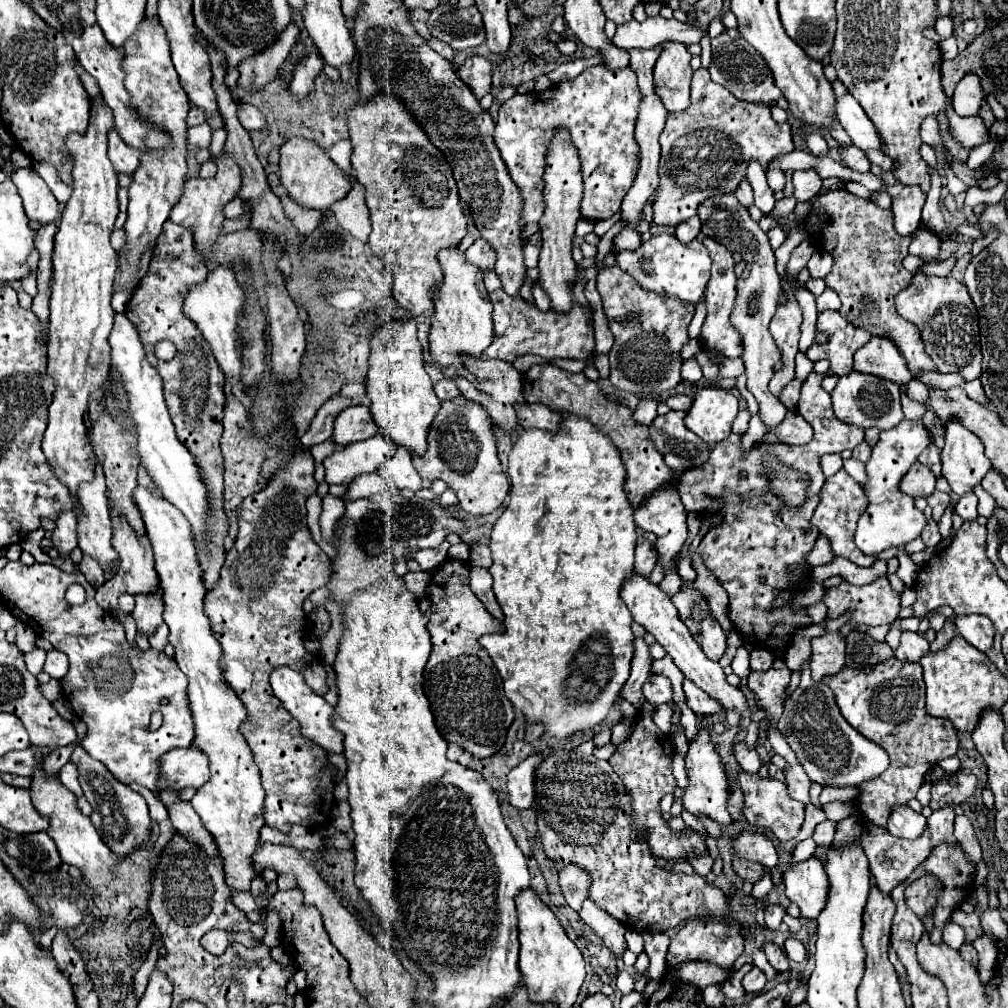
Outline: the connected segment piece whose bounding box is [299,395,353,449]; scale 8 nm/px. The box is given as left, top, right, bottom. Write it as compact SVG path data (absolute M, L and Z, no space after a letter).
M341 395L331 397L331 399L317 411L317 415L315 415L309 431L299 439L305 449L309 449L309 447L313 447L313 445L317 445L317 443L323 443L323 441L327 441L327 439L331 437L331 433L333 433L333 419L337 417L337 413L339 413L341 409L347 407L347 405L341 405L341 403L353 403L353 399L345 399L345 397L341 397Z

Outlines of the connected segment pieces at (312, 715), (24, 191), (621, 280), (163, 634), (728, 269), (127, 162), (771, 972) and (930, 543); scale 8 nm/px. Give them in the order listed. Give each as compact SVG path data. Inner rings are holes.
M275 667L273 673L271 673L271 687L273 687L275 697L283 703L283 707L301 723L301 733L307 739L315 741L317 745L321 745L327 751L343 753L343 737L341 737L341 731L337 731L333 727L333 711L335 711L335 707L329 705L321 695L313 693L313 689L309 691L307 683L303 681L303 675L299 675L291 667Z
M17 169L11 175L11 181L15 183L21 199L25 213L31 221L37 221L41 225L57 223L59 221L59 201L53 197L51 189L47 183L37 175L35 169Z
M617 265L607 267L597 275L597 289L603 299L609 329L615 337L615 343L609 351L611 385L615 389L633 393L639 399L655 399L673 393L675 387L683 381L683 359L679 353L689 341L687 327L695 313L695 305L643 289Z
M165 623L161 627L157 627L159 631L153 635L153 639L149 639L149 645L155 649L155 651L163 651L165 645L167 645L167 635L169 635L169 629L165 627Z
M705 237L705 247L709 249L709 255L713 259L713 269L711 269L711 279L707 283L707 289L705 289L705 303L707 303L707 317L705 317L705 323L703 323L703 329L701 329L701 335L699 335L699 341L705 349L719 349L725 353L725 357L739 357L741 355L741 337L737 335L737 331L731 327L729 323L729 313L733 309L733 291L735 291L735 273L733 273L733 257L731 257L731 251Z
M113 127L109 131L109 159L113 161L113 165L117 167L119 173L133 173L135 167L139 165L139 155L137 151L129 149L127 143L119 137L117 127Z
M761 949L753 953L753 965L755 965L755 967L759 967L759 969L767 975L767 981L769 981L769 983L771 983L771 981L775 981L775 977L779 975L779 973L769 965L769 961L767 961L767 957L765 957L765 953L763 953Z
M933 519L927 521L927 527L925 527L925 531L921 533L921 539L923 539L925 547L929 547L929 549L935 549L935 547L941 543L941 533L939 533L937 523L935 523Z

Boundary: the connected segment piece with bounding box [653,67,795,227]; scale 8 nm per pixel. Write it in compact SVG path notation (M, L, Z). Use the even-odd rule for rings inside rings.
M703 67L693 73L689 109L667 117L659 143L661 183L653 203L653 223L671 227L697 215L697 207L705 199L719 193L735 193L741 181L747 179L749 159L769 169L773 159L795 149L789 123L775 123L765 105L733 97L725 87L713 83Z

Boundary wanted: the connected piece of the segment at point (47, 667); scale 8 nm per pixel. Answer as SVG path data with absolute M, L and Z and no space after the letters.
M57 649L49 651L45 665L43 665L43 671L49 673L53 679L63 679L67 673L67 655Z

